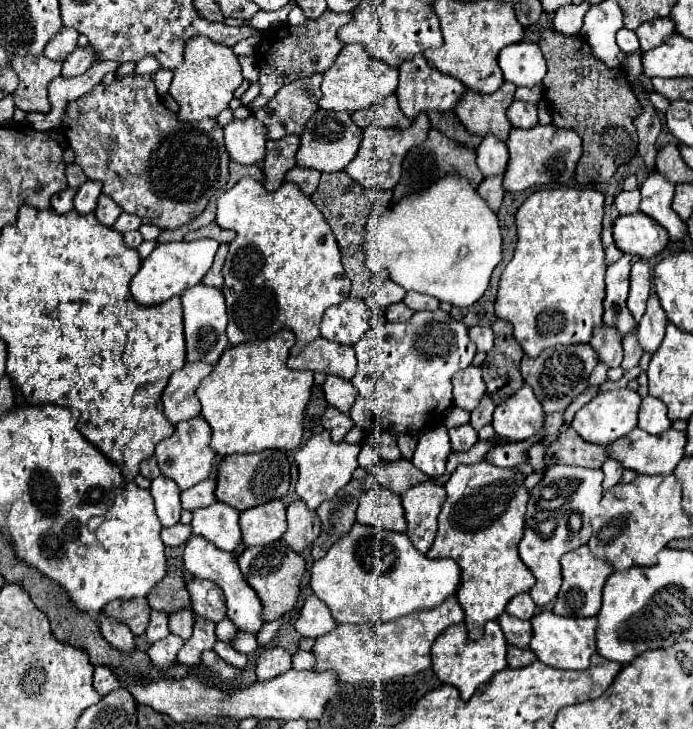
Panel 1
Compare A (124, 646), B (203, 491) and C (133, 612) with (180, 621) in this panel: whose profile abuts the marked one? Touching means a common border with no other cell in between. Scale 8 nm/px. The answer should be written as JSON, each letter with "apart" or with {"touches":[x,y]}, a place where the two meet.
{"A":"apart","B":"apart","C":"apart"}

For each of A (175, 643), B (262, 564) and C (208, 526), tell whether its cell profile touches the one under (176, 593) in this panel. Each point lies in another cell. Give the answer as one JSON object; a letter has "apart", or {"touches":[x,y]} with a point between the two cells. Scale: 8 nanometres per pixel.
{"A":"apart","B":"apart","C":"apart"}

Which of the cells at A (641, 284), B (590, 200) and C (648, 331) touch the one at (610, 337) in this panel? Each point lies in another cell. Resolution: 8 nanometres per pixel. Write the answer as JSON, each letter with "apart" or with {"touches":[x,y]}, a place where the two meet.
{"A":"apart","B":{"touches":[593,332]},"C":"apart"}

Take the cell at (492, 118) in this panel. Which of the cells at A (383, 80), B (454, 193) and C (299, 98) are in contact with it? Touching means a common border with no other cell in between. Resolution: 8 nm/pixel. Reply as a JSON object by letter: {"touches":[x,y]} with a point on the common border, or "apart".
{"A":"apart","B":"apart","C":"apart"}

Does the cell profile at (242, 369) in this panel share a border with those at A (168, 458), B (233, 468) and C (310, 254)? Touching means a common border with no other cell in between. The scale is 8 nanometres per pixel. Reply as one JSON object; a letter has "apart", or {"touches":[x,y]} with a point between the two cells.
{"A":{"touches":[210,434]},"B":{"touches":[257,451]},"C":{"touches":[269,337]}}

